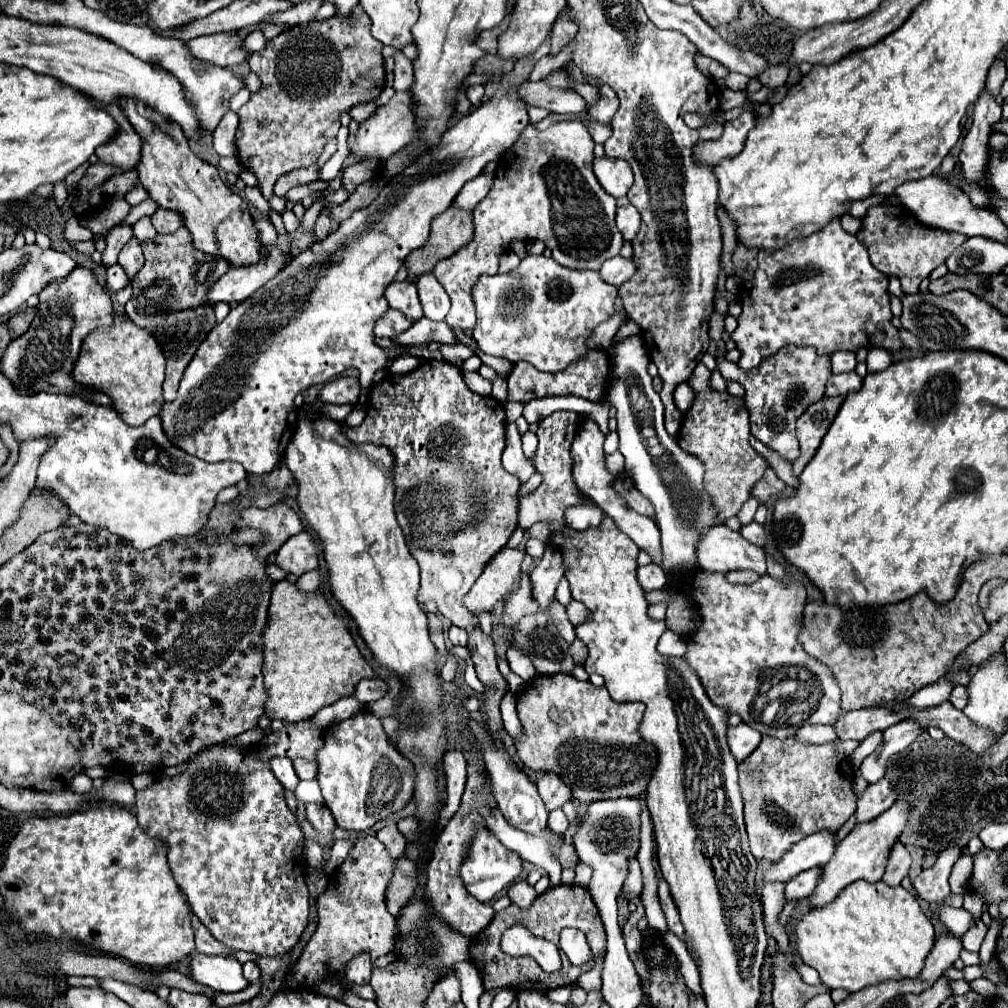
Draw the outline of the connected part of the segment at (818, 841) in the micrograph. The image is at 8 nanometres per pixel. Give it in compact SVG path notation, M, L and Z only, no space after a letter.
M818 832L800 842L796 842L788 852L782 854L780 860L772 862L762 872L762 882L788 882L796 874L822 868L834 854L836 842L834 832Z

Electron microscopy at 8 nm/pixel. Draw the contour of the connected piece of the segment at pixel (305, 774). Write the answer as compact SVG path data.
M296 758L294 760L294 770L296 770L296 776L300 780L314 780L316 778L316 764L310 762L310 760Z

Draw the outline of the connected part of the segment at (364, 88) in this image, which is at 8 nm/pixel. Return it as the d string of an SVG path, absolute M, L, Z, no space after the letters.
M356 6L352 20L332 16L320 22L298 24L284 34L266 42L264 50L250 54L248 64L254 74L262 80L262 86L250 100L238 110L240 128L236 132L236 154L244 170L250 170L258 182L264 198L272 196L274 182L296 168L310 166L318 160L328 140L338 134L340 110L350 110L360 102L372 102L384 90L384 58L382 44L372 38L368 16Z

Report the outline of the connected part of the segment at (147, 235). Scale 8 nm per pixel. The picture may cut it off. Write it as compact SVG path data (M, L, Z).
M151 216L140 218L132 228L134 228L134 236L136 236L140 242L142 242L142 240L150 240L150 238L156 236L156 230L152 228Z

